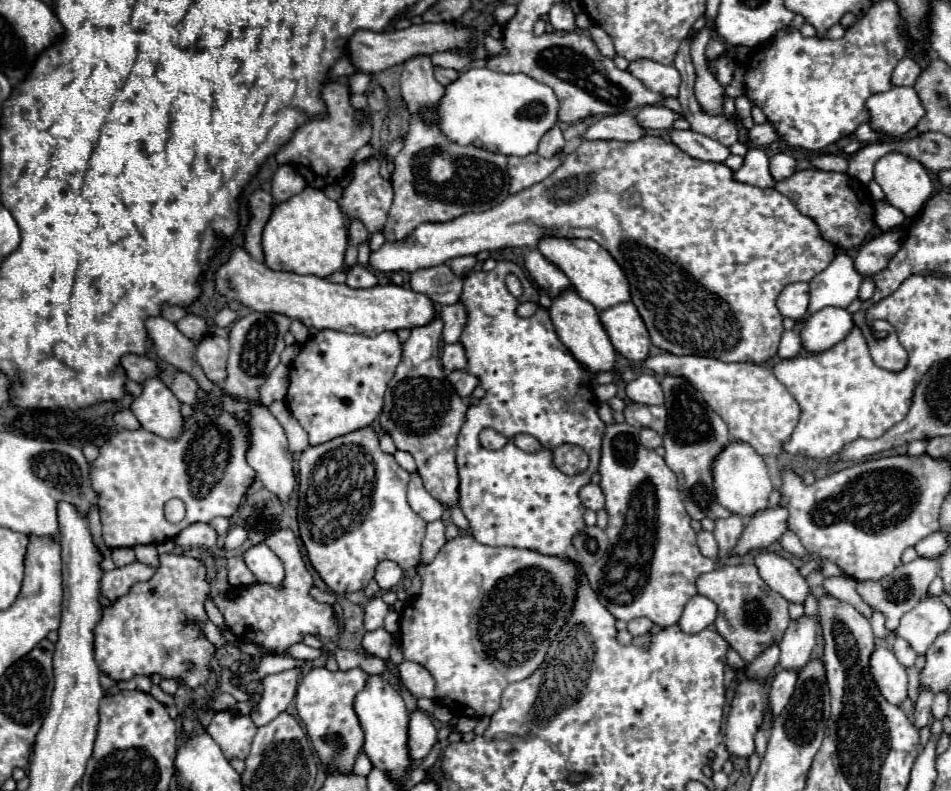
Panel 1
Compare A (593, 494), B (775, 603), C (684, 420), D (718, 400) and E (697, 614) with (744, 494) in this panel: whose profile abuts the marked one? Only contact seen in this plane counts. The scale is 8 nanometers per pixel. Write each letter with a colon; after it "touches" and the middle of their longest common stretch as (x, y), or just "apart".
A: apart
B: apart
C: touches (713, 482)
D: touches (749, 445)
E: apart

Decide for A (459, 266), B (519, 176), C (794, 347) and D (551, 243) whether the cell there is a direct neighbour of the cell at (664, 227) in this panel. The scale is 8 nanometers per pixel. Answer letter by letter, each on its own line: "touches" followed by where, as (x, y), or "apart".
A: touches (461, 255)
B: touches (542, 179)
C: touches (779, 341)
D: touches (599, 245)

